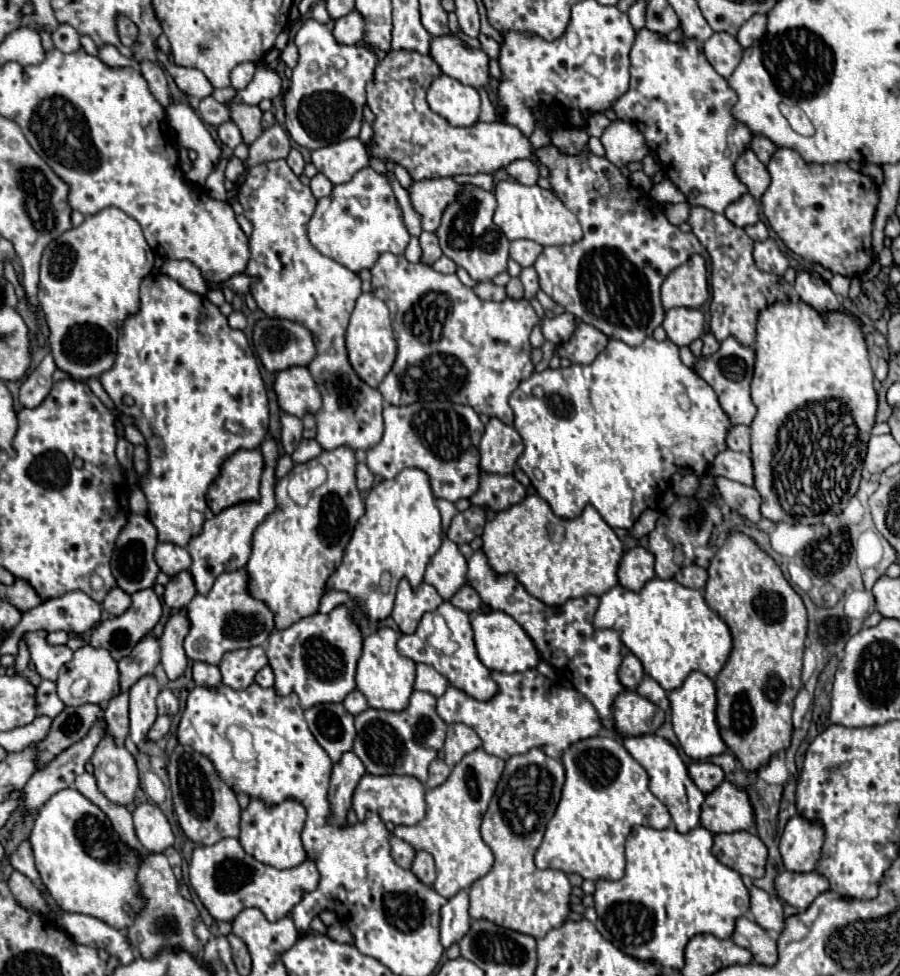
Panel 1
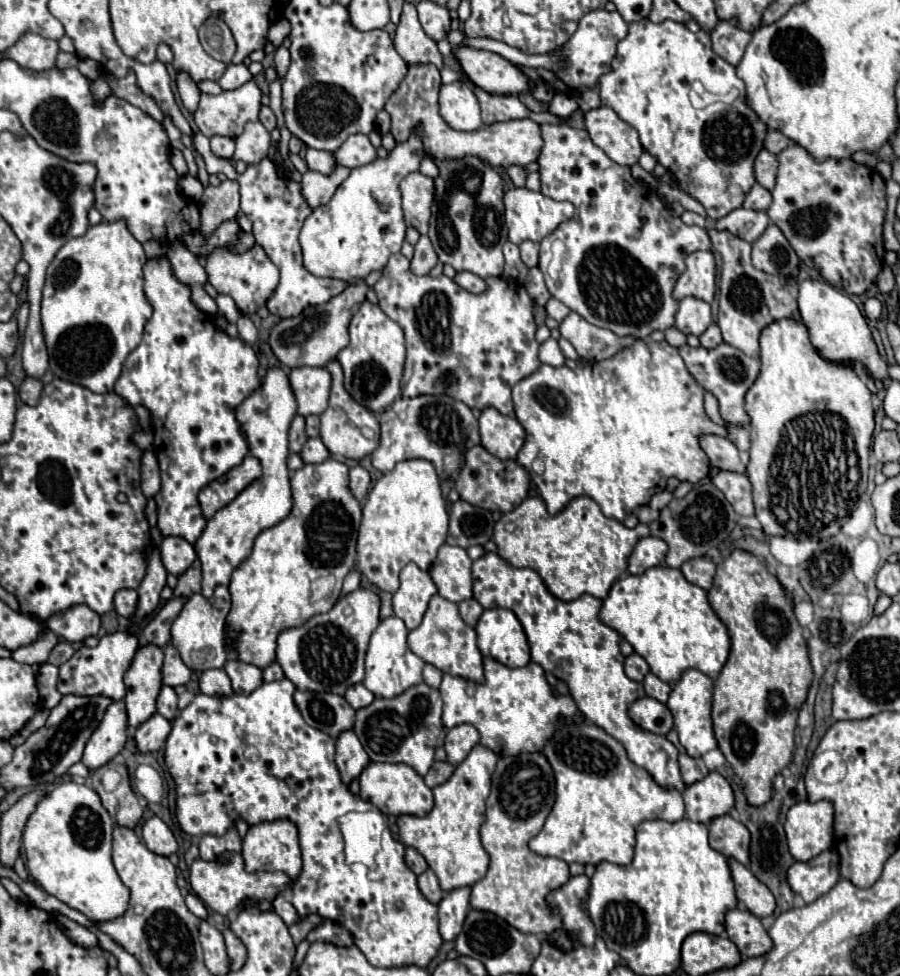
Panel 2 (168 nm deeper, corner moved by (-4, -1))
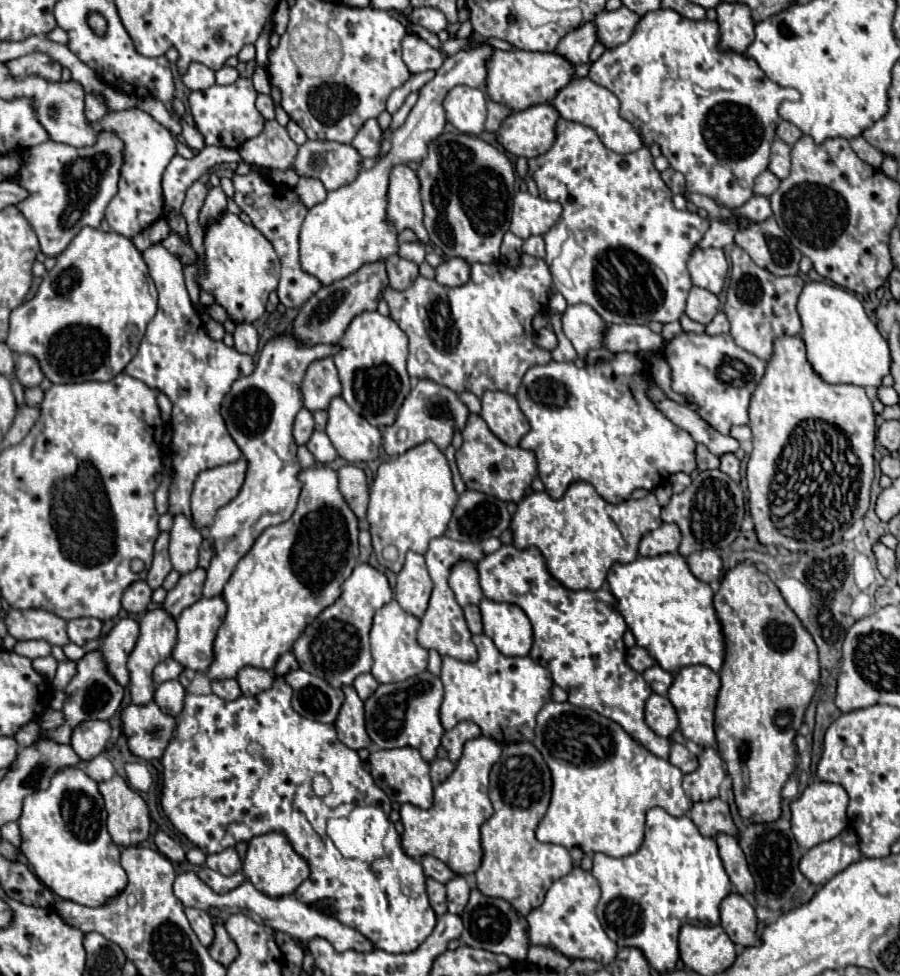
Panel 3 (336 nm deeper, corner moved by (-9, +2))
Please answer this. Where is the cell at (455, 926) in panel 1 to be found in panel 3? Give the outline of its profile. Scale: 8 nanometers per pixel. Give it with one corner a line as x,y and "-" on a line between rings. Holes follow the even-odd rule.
456,876
446,882
446,890
448,890
448,912
462,916
472,890
468,880
464,876

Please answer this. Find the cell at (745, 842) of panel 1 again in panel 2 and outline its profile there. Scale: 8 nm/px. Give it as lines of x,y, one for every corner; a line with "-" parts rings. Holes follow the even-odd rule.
731,815
711,819
709,845
725,857
733,857
743,865
749,863
749,831

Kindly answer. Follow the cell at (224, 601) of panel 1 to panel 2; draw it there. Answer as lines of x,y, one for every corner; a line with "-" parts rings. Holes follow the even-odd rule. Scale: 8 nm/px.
217,587
211,599
205,599
201,593
195,593
187,599
181,609
181,615
173,621
171,627
171,645
179,651
183,663
191,671
205,671
213,667
223,667
227,659
227,631
225,631
225,617
229,613
231,599
227,587

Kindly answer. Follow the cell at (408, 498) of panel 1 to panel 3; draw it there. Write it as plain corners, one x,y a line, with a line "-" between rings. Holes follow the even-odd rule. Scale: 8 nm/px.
418,444
402,456
384,462
378,468
378,474
370,488
370,504
366,512
368,532
372,536
372,548
378,562
398,574
398,570
402,570
402,562
408,550
424,554
428,550
428,542
444,534
456,500
458,494
452,486
450,466
436,444
-
388,544
394,544
400,552
400,558
394,564
382,558
382,550

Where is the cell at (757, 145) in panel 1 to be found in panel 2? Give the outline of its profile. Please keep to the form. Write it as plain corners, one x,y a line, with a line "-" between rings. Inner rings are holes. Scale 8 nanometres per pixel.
767,131
767,137
765,137
765,149
769,149
771,153
779,155
791,141
781,133
781,131

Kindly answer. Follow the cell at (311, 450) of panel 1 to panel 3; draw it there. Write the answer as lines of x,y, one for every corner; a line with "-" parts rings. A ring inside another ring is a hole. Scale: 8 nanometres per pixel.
314,432
306,446
314,454
314,458
318,462
322,462
322,464
330,464
338,456
336,448
332,446
332,442
330,442
330,438
328,438
326,432

